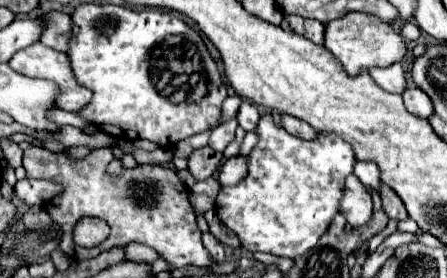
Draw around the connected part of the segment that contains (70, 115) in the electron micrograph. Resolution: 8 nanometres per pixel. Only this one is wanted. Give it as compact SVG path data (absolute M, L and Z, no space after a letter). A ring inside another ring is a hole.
M60 108L50 110L50 118L52 118L58 126L66 126L66 124L70 124L70 126L82 128L82 126L88 124L88 122L80 120L80 116L74 116L74 112L64 112L64 110L60 110Z

